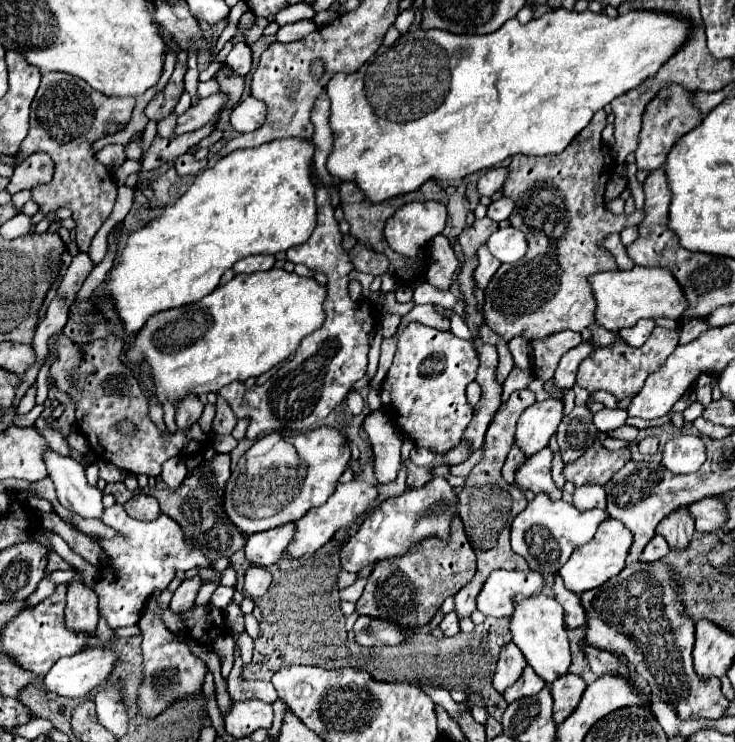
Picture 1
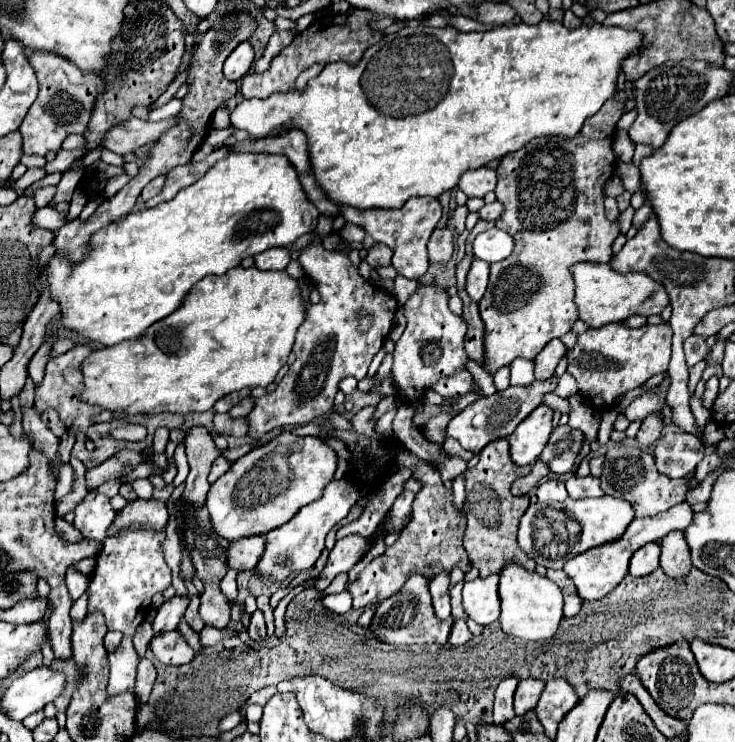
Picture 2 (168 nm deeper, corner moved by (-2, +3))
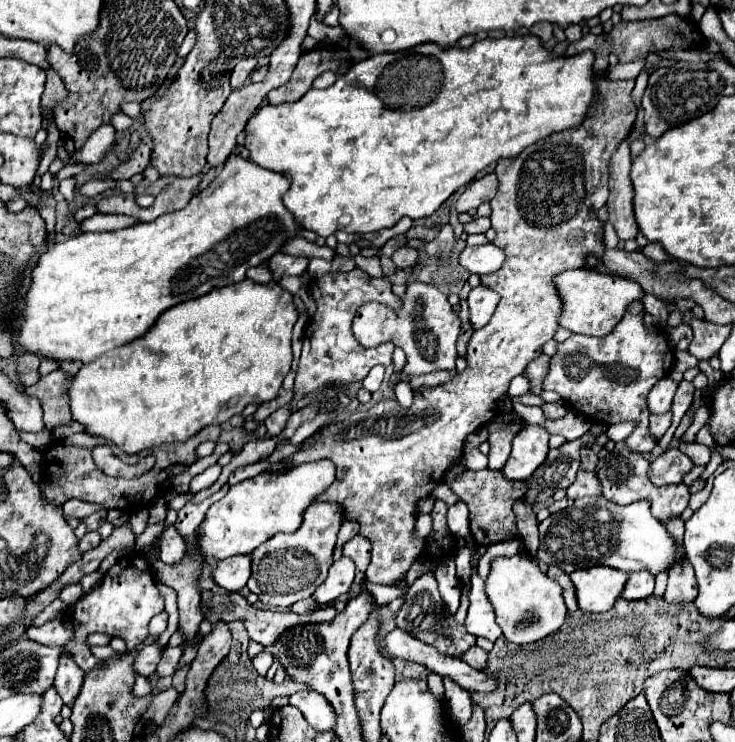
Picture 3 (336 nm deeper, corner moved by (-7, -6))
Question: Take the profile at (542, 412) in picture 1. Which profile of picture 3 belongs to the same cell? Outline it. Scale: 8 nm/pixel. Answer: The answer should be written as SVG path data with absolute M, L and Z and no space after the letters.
M526 425L512 441L512 453L502 469L508 479L526 481L548 455L550 433L542 425Z

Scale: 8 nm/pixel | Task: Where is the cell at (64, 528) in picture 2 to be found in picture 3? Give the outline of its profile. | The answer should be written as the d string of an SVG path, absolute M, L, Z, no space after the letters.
M90 531L90 533L86 533L86 535L78 541L78 549L80 549L82 553L86 553L86 551L98 547L100 541L102 541L102 537L100 537L96 531Z

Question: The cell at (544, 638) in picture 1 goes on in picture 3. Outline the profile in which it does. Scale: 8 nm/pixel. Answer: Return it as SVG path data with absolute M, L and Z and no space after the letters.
M498 557L492 563L492 571L486 579L486 595L496 611L496 621L502 627L502 635L516 645L534 643L550 633L558 631L566 617L566 605L562 599L562 589L556 581L548 579L530 559Z

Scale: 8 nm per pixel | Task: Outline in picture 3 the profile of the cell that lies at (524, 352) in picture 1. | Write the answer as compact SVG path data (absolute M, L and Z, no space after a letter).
M526 375L514 377L512 383L510 383L510 389L508 389L508 395L510 397L520 397L520 395L528 395L528 393L532 393L530 391L530 379Z

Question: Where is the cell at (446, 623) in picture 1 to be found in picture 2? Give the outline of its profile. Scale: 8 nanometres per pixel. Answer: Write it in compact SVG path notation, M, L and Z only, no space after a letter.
M457 620L457 622L455 622L455 628L451 630L449 642L451 642L453 646L461 646L461 644L467 644L471 638L473 638L473 634L467 630L465 620Z

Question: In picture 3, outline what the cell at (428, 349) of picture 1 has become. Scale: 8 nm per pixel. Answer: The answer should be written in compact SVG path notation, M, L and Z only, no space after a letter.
M408 283L406 295L402 297L402 311L398 315L390 317L390 309L386 305L366 303L354 317L352 333L356 341L366 348L386 343L392 337L396 347L404 349L406 353L406 365L402 373L406 373L408 377L418 377L434 371L452 371L456 367L456 341L462 329L460 319L452 311L452 305L448 303L448 297L444 293L428 283Z

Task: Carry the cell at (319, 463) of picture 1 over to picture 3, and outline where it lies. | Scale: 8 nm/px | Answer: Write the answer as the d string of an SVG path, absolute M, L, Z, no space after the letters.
M324 459L296 465L296 469L284 469L284 473L262 471L252 479L232 485L228 493L206 511L206 517L198 527L204 555L218 561L214 567L214 581L228 591L244 589L252 573L252 557L248 553L252 553L258 545L272 539L280 531L294 533L304 519L304 509L308 509L308 505L320 497L320 493L324 493L332 481L334 465L332 461Z

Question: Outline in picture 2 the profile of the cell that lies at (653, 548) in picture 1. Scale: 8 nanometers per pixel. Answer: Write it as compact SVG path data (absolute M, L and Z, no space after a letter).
M647 544L643 548L639 548L633 558L631 558L631 564L629 564L629 576L633 578L641 578L641 576L647 576L649 572L655 572L659 568L659 544Z

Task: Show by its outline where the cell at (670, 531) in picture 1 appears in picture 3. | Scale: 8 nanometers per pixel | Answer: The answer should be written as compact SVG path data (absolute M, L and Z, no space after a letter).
M684 557L684 565L674 565L670 569L670 579L664 597L666 601L686 603L686 601L694 601L696 595L698 595L698 585L694 579L694 569Z

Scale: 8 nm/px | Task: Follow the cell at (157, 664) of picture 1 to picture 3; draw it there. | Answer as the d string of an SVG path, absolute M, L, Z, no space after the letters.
M166 647L164 653L162 653L162 659L156 667L156 673L160 677L166 677L166 675L174 675L178 663L180 663L180 657L182 657L182 649L180 647Z

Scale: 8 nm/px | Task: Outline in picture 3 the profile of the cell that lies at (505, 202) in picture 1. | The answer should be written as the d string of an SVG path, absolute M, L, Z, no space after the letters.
M476 217L474 221L464 225L464 231L466 233L486 233L490 227L492 227L490 225L490 217Z

